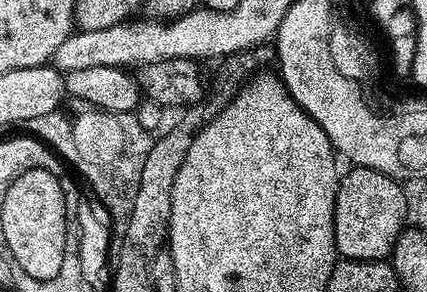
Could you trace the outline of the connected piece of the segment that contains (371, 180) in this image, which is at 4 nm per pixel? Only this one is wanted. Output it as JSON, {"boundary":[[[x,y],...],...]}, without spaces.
{"boundary":[[[358,168],[347,169],[349,172],[339,177],[336,186],[336,201],[334,202],[334,238],[337,253],[346,260],[383,260],[387,261],[392,255],[392,247],[398,234],[406,226],[404,220],[410,216],[410,200],[404,197],[401,181],[394,176],[387,176],[378,170]]]}

